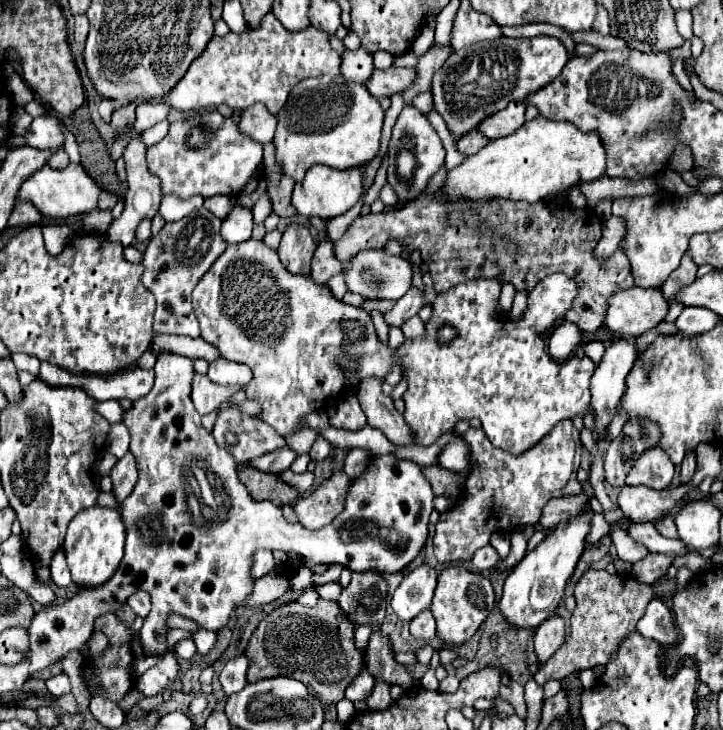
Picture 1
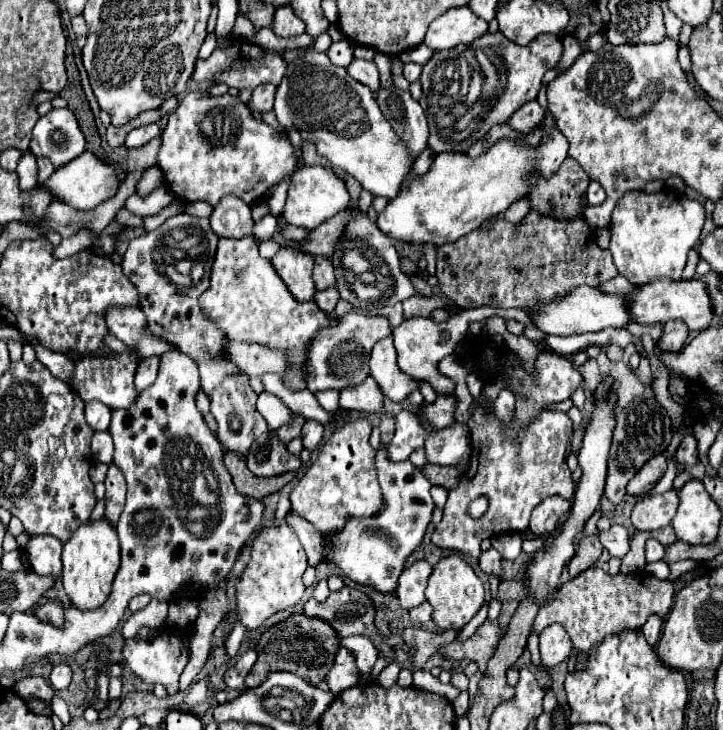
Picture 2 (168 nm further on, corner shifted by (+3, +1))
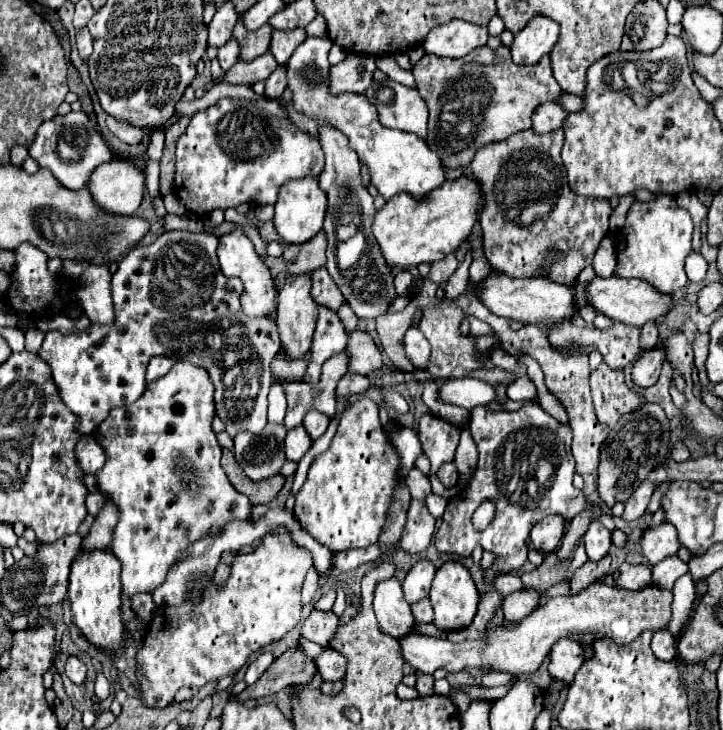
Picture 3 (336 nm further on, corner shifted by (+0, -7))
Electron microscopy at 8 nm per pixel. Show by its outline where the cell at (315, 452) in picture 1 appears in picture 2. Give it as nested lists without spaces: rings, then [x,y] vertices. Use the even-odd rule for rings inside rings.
[[[307,420],[303,424],[303,434],[301,434],[303,446],[313,452],[317,448],[317,444],[321,442],[321,438],[323,438],[323,426],[317,424],[317,422],[313,422],[313,420]]]

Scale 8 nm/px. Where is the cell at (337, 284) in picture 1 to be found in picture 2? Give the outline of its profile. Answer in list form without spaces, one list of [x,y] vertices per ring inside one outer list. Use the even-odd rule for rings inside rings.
[[[333,286],[333,288],[327,288],[327,290],[321,290],[321,292],[317,290],[315,296],[313,296],[313,300],[317,302],[317,306],[319,306],[321,310],[333,314],[335,304],[337,304],[337,300],[339,300],[339,292],[337,292],[335,286]]]

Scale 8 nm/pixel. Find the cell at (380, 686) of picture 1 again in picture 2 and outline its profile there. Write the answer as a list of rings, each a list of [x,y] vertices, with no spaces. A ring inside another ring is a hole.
[[[351,586],[331,592],[325,602],[309,598],[305,602],[305,616],[327,620],[343,638],[365,636],[375,640],[383,636],[375,626],[375,608],[369,594]]]

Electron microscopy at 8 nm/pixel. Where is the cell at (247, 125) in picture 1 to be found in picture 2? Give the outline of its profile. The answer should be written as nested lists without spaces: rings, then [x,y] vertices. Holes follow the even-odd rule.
[[[263,84],[261,88],[255,88],[249,102],[251,114],[255,118],[261,118],[261,114],[273,110],[273,96],[275,96],[275,88],[271,84]]]

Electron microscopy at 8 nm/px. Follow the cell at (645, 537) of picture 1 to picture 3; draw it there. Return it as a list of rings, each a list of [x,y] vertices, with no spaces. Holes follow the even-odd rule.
[[[670,556],[668,560],[662,560],[660,564],[652,566],[652,582],[660,588],[672,590],[674,582],[688,572],[688,564],[682,562],[678,556]]]

